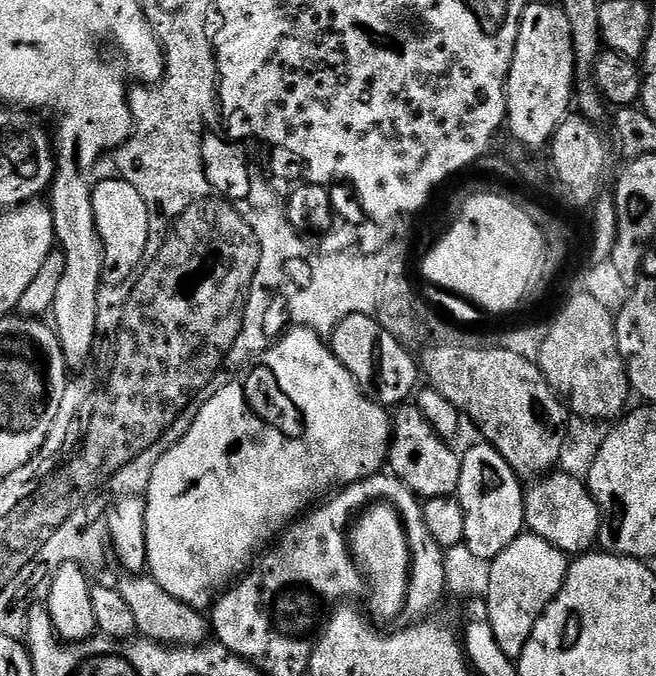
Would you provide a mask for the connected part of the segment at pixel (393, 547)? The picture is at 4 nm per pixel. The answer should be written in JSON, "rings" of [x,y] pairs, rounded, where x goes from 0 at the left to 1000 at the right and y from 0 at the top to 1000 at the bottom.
{"rings":[[[569,747],[556,753],[532,783],[532,815],[538,830],[564,861],[564,899],[579,914],[605,916],[619,888],[625,820],[616,774],[591,747]]]}

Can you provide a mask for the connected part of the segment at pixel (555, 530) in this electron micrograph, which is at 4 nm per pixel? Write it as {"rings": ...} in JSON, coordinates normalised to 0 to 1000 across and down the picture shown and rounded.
{"rings":[[[854,697],[819,709],[800,726],[799,772],[809,791],[838,802],[861,820],[890,820],[910,803],[915,791],[915,750],[905,743],[895,714],[886,706],[883,710],[866,698]]]}

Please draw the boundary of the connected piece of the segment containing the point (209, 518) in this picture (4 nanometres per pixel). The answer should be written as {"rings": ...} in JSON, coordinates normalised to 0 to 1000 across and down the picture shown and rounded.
{"rings":[[[451,482],[434,490],[425,503],[419,504],[404,521],[396,522],[393,536],[390,536],[396,538],[386,537],[383,541],[373,543],[370,549],[355,556],[349,568],[338,571],[338,577],[332,577],[332,583],[326,583],[326,589],[320,589],[320,595],[314,595],[314,601],[308,601],[302,618],[296,618],[287,641],[264,663],[253,666],[253,672],[247,672],[241,689],[235,689],[235,701],[226,714],[226,726],[220,740],[223,814],[226,815],[224,845],[232,857],[241,861],[241,867],[247,867],[247,873],[253,873],[253,879],[271,885],[271,891],[284,891],[300,902],[322,901],[337,877],[386,839],[387,830],[392,827],[390,817],[401,818],[453,765],[468,759],[489,735],[520,719],[543,716],[547,710],[556,710],[559,704],[575,703],[587,691],[591,679],[591,658],[598,655],[598,621],[593,605],[584,604],[572,592],[563,592],[553,577],[540,565],[537,555],[518,540],[515,530],[508,527],[497,513],[495,504],[492,509],[488,503],[492,503],[489,493],[477,491],[473,485]]]}

